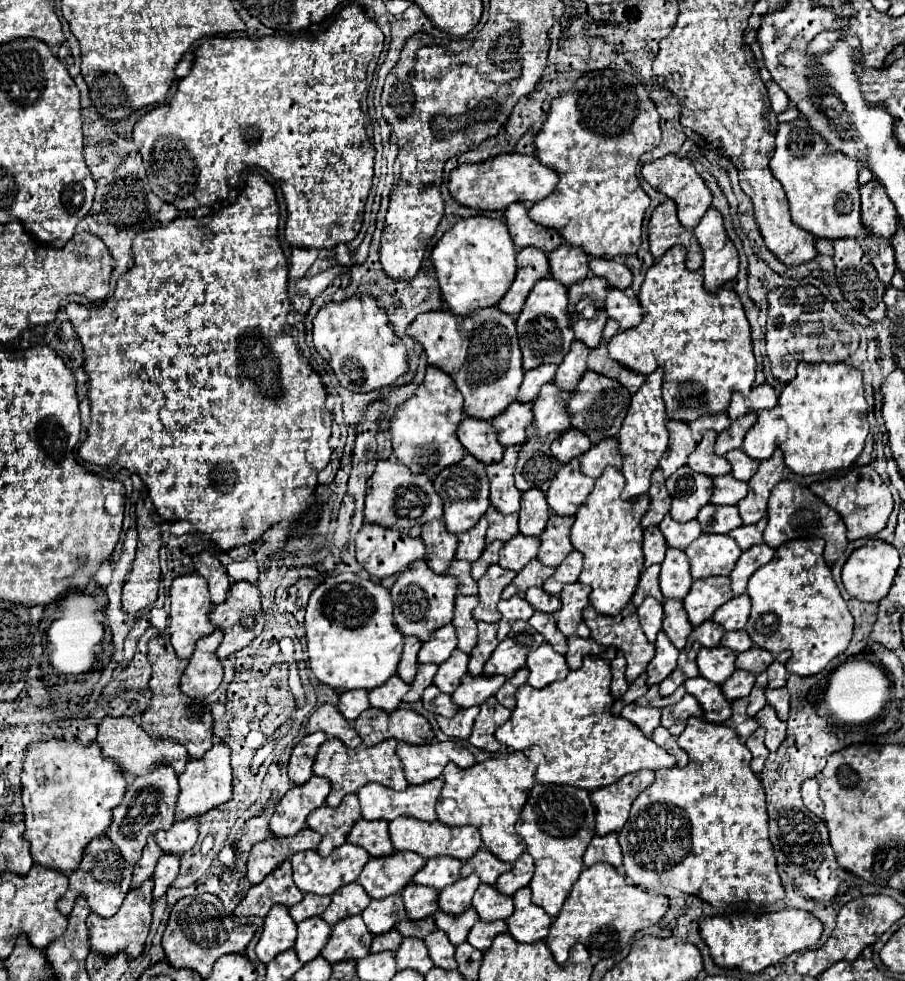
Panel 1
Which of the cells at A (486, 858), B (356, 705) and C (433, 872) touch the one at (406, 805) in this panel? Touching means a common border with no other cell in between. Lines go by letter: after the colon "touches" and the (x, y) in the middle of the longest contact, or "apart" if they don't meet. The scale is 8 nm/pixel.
A: apart
B: apart
C: apart

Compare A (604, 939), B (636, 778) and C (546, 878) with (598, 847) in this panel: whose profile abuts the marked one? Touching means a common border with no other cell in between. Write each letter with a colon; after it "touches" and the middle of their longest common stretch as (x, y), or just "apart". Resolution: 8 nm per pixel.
A: touches (601, 862)
B: touches (606, 834)
C: touches (585, 850)

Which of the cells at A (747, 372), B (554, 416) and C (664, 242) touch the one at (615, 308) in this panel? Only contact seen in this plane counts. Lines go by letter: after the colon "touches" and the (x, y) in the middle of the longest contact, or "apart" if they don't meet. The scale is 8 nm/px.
A: touches (638, 321)
B: apart
C: apart

